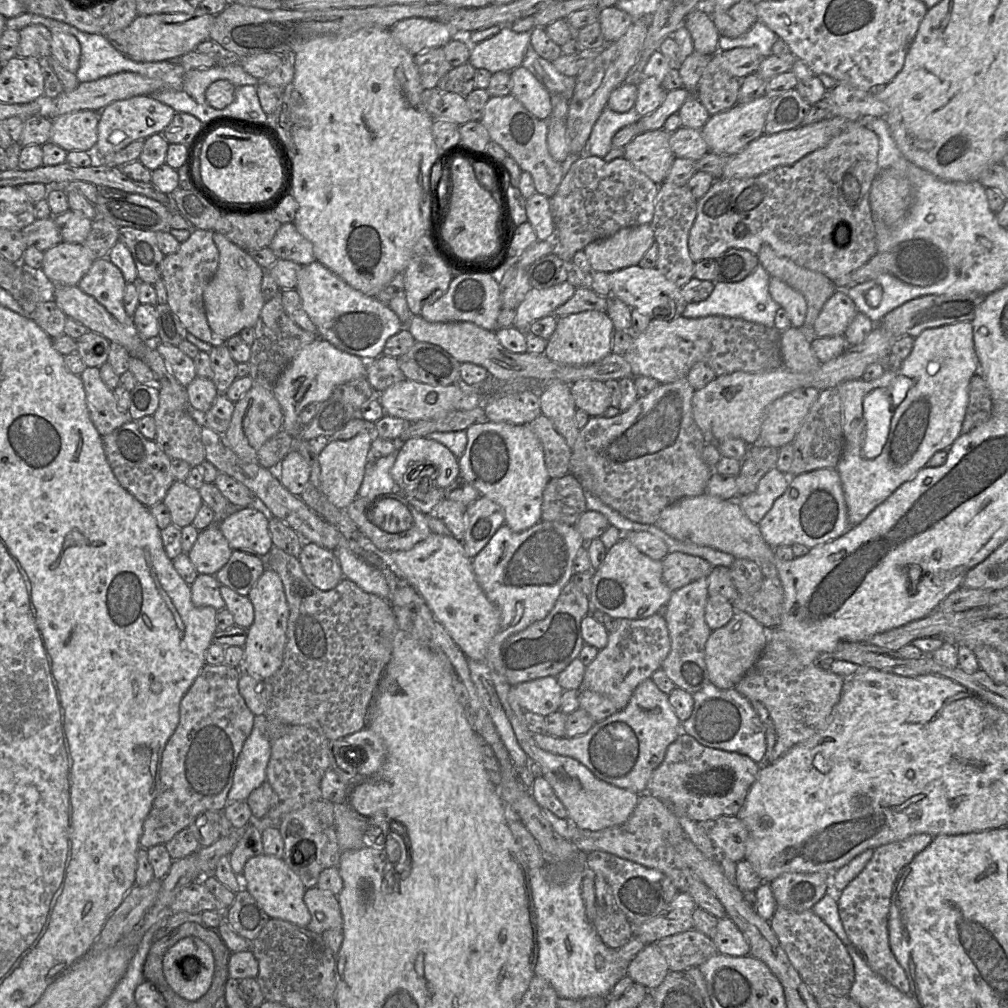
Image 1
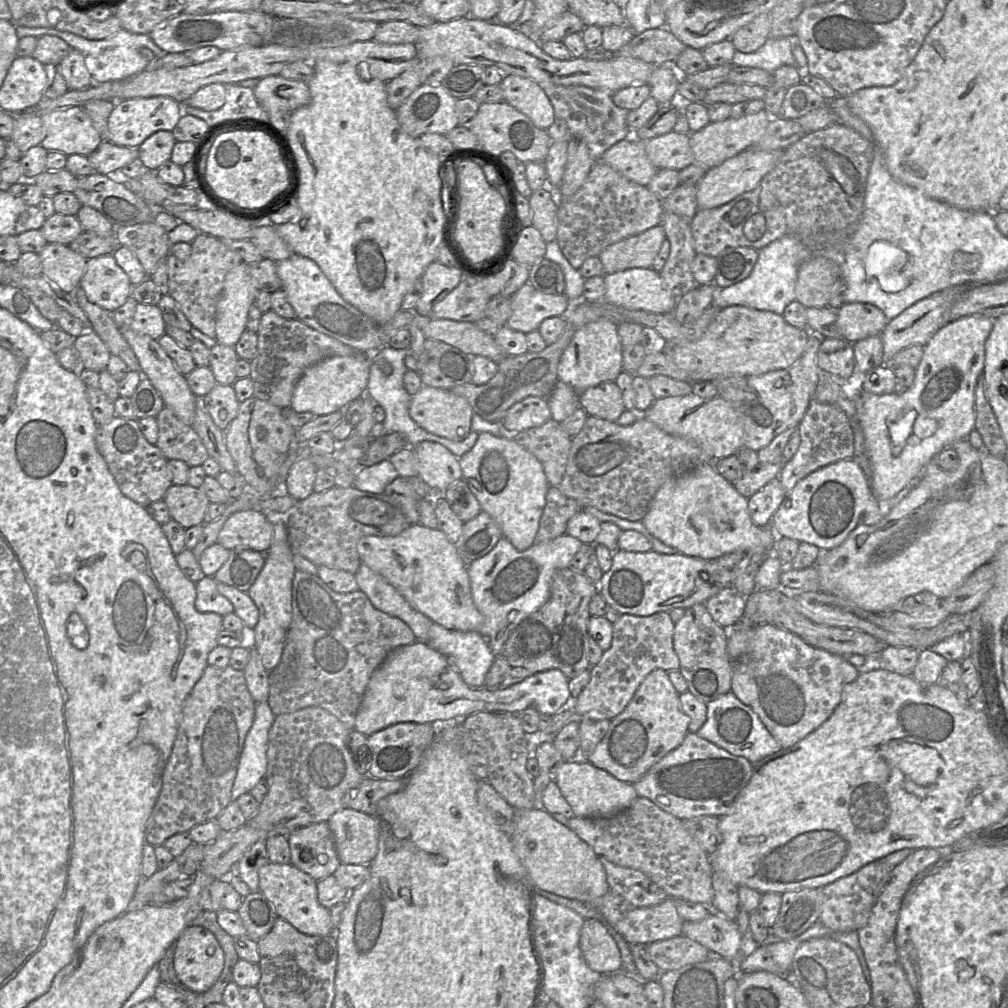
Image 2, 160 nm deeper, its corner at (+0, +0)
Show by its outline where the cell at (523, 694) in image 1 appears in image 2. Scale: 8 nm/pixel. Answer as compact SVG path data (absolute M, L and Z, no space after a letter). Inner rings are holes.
M415 641L412 644L399 647L389 653L383 663L371 675L361 704L355 715L354 730L369 736L400 722L444 725L461 720L480 711L516 714L526 708L535 708L540 714L552 716L564 704L573 701L569 691L568 681L569 679L562 671L549 669L535 673L521 682L502 690L488 690L486 688L473 689L463 681L459 672L443 654L429 647L426 643Z

